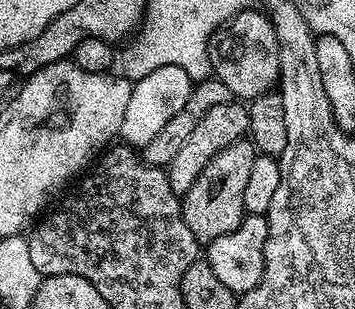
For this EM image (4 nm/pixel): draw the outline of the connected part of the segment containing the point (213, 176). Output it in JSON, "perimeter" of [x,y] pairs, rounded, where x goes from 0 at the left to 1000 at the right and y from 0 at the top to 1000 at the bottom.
{"perimeter":[[[710,456],[654,460],[617,502],[623,550],[597,534],[572,544],[538,595],[538,608],[507,644],[513,706],[566,790],[600,783],[617,764],[639,764],[639,751],[662,751],[693,699],[685,660],[685,621],[696,612],[696,583],[707,570],[707,531],[727,505]]]}

